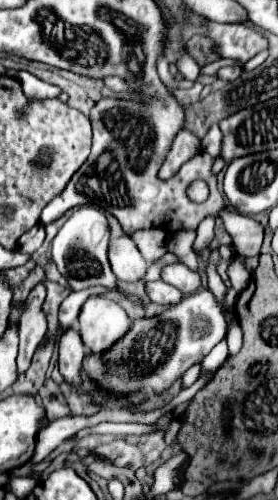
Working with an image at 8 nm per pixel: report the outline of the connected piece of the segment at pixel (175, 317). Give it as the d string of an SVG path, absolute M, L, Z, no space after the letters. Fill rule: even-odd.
M227 288L223 302L217 302L211 290L185 296L181 304L167 308L161 316L135 320L129 336L121 344L113 346L105 356L87 354L83 360L85 372L105 390L125 394L135 390L165 392L189 366L201 362L213 346L217 346L227 330L225 312L233 310L237 302L237 290Z

